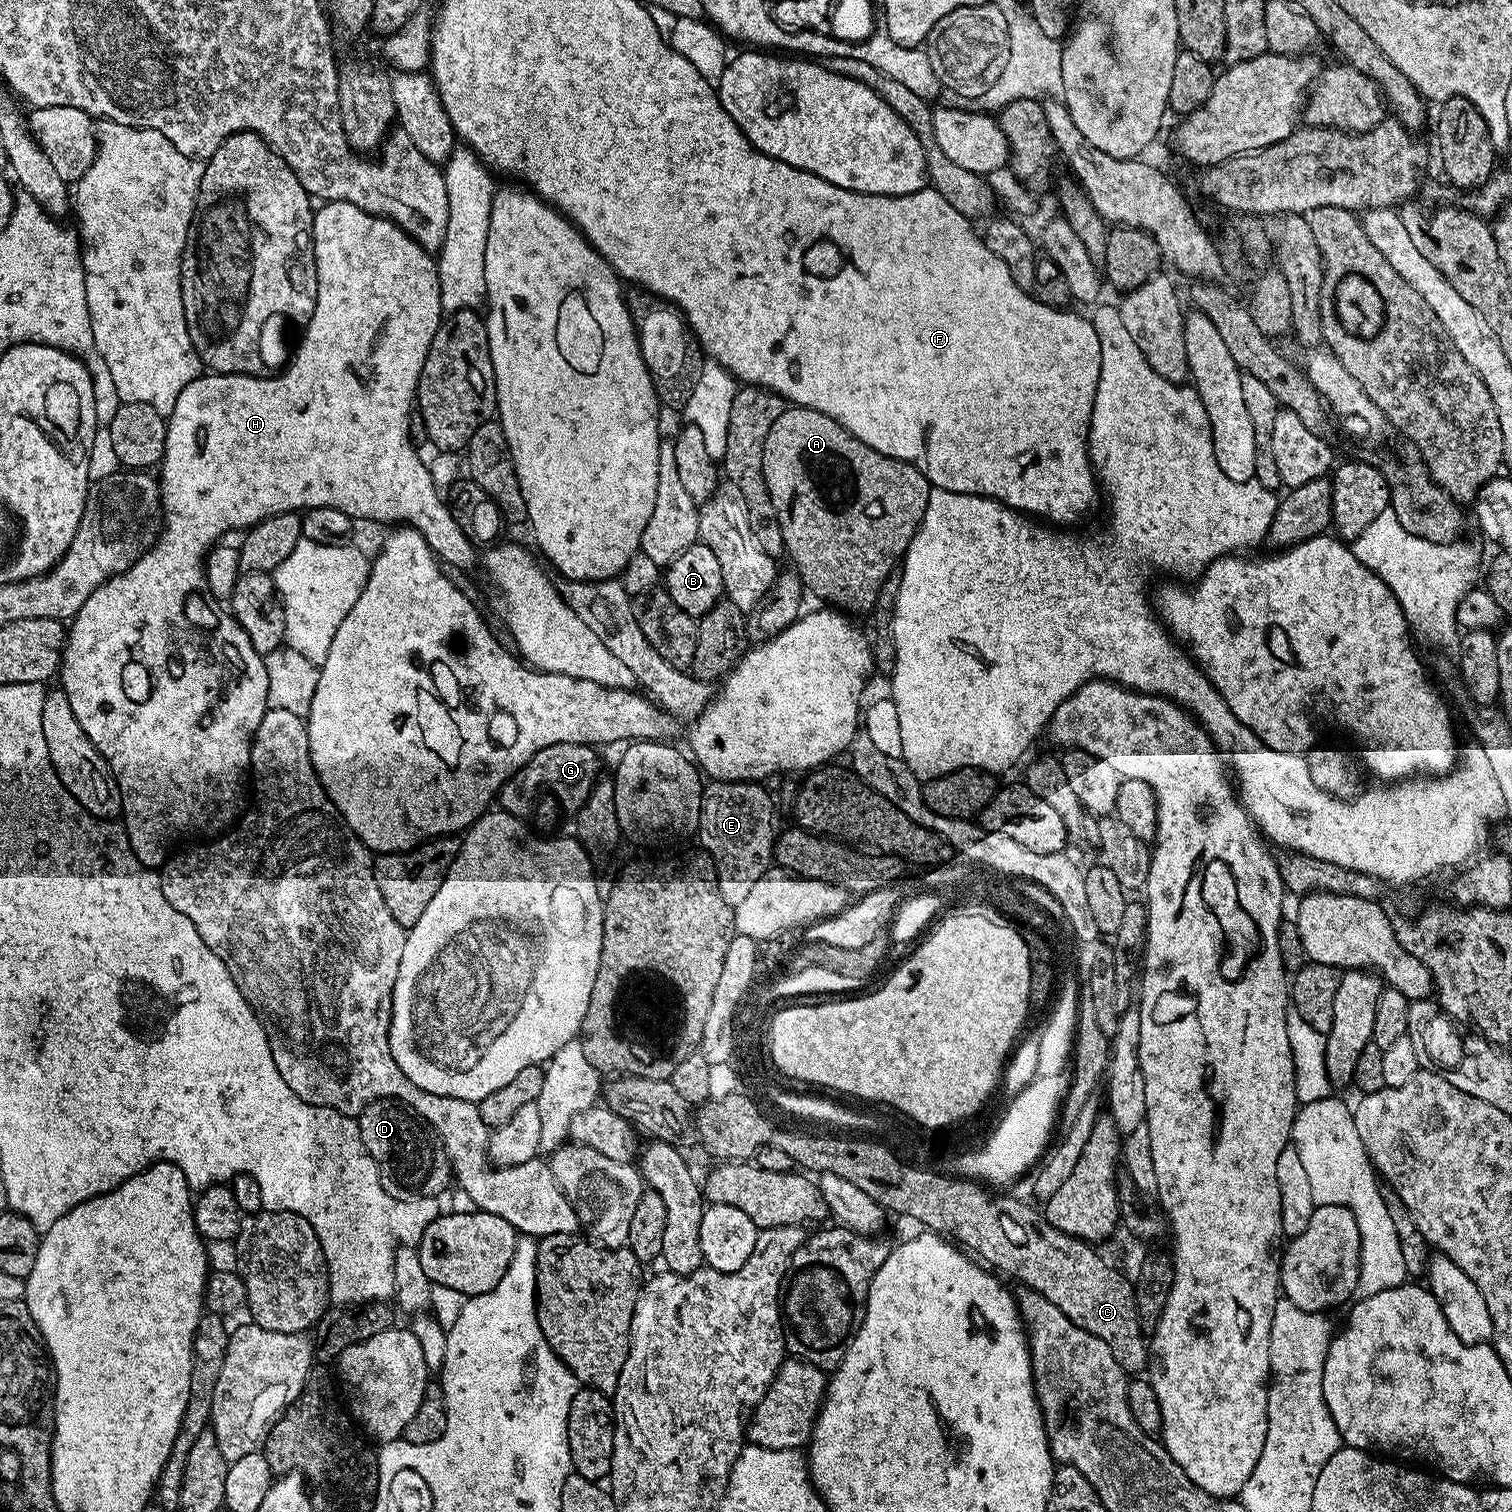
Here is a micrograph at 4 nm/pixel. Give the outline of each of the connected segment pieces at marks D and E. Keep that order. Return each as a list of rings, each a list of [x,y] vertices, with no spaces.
[[[399,1100],[370,1102],[370,1106],[360,1113],[358,1123],[362,1146],[366,1146],[370,1158],[374,1158],[386,1194],[399,1200],[418,1196],[439,1197],[448,1180],[450,1184],[453,1170],[444,1145],[434,1139],[420,1117]]]
[[[712,780],[703,785],[700,794],[699,847],[707,852],[716,864],[718,890],[722,890],[722,898],[726,898],[726,902],[733,906],[744,901],[754,882],[758,882],[758,878],[762,878],[762,874],[769,871],[774,860],[772,800],[764,787],[763,783],[746,780]]]

